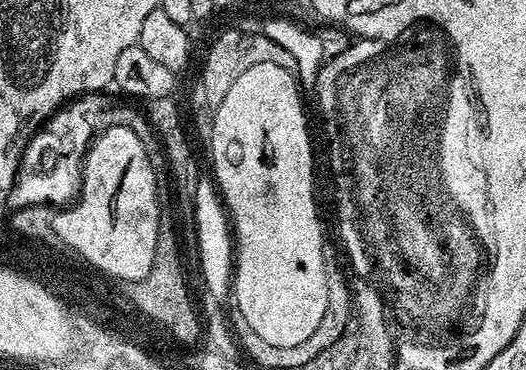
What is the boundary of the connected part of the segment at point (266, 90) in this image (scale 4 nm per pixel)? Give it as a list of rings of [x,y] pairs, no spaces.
[[[254,64],[254,68],[242,72],[218,107],[210,141],[211,173],[223,204],[236,210],[236,223],[240,226],[240,306],[244,306],[248,322],[264,334],[266,344],[278,348],[302,344],[326,313],[326,264],[322,252],[326,236],[316,211],[317,191],[308,187],[308,162],[304,157],[308,138],[302,136],[300,118],[306,106],[300,103],[296,78],[295,73],[277,64]]]

